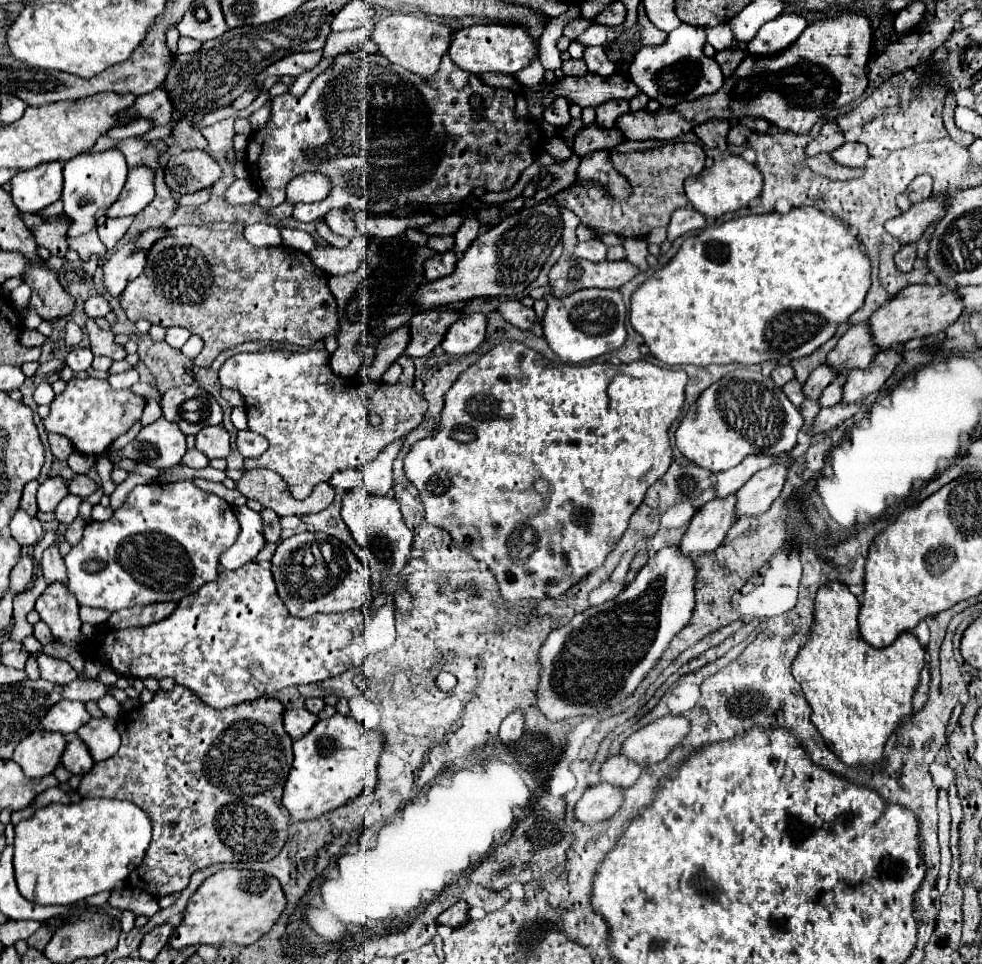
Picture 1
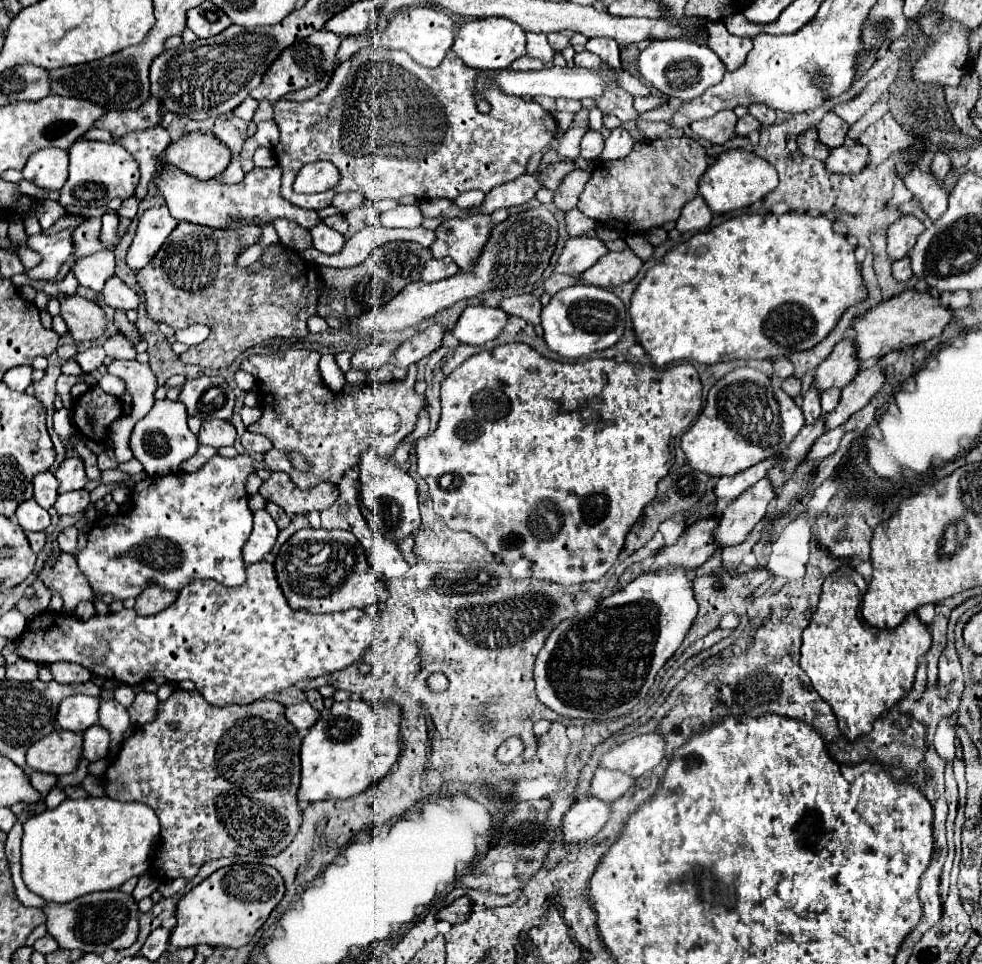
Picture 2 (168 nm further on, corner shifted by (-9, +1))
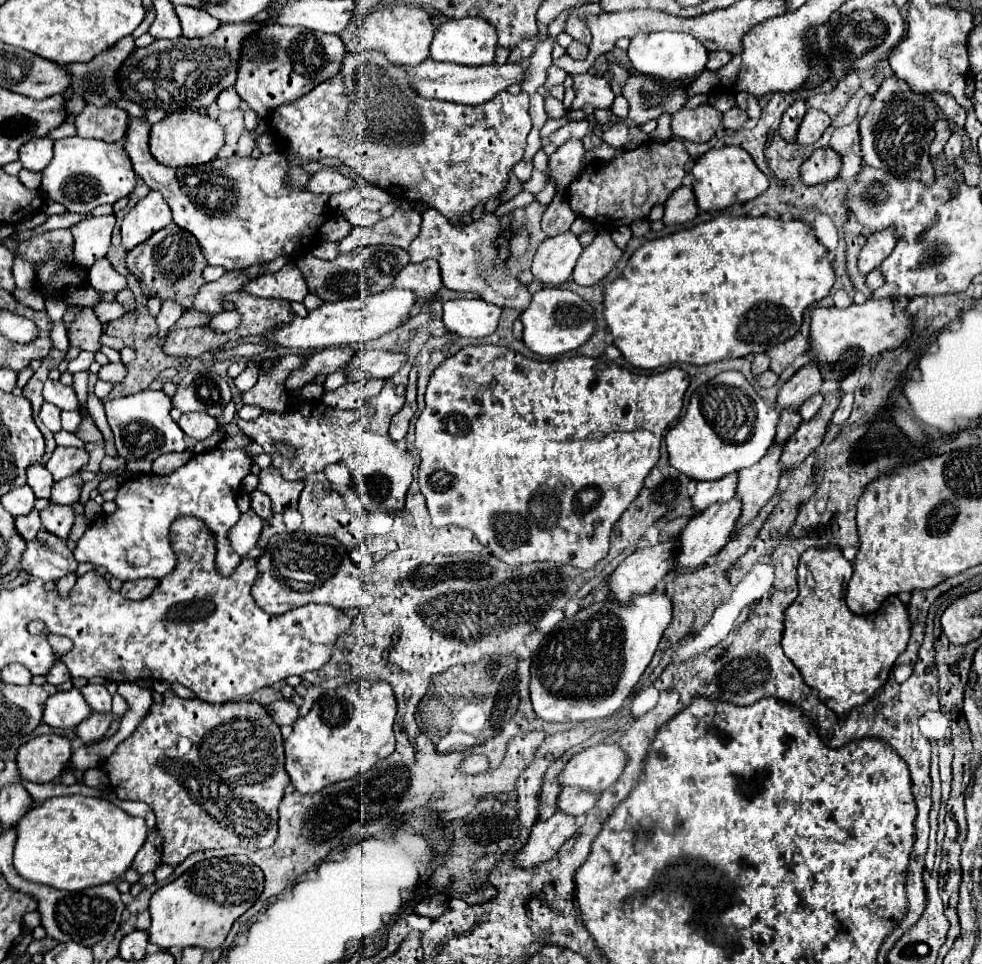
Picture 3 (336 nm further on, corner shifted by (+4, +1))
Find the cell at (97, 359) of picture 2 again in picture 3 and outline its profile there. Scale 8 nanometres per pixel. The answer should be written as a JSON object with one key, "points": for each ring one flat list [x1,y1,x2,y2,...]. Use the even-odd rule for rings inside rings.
{"points":[[82,350,82,352,78,354,78,358,72,360,72,362,68,364,68,372,74,374,74,372,78,372,78,370,88,370,92,362,94,362,94,352,86,352,86,350]]}

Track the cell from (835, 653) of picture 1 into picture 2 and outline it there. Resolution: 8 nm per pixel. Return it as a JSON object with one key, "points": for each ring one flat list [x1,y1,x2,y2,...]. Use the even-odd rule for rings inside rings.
{"points":[[841,566,835,570,825,582,817,610,811,616,809,626,803,630,803,644,801,644,801,668,811,678,813,688,819,696,831,704,841,732,847,736,849,742,859,738,861,734,869,734,873,722,885,714,885,710,893,708,901,698,905,698,913,686,917,658,923,658,931,648,931,634,927,626,917,618,917,614,907,614,905,622,897,626,897,630,877,630,869,626,861,618,861,602,867,584,863,576,859,576,851,566]]}

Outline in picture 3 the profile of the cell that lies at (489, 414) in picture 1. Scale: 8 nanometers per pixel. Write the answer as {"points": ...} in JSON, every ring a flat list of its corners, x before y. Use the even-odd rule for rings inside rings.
{"points":[[466,346,444,366,438,366,426,388,426,408,416,420,416,450,420,456,418,482,426,498,426,506,434,526,460,526,474,532,482,546,490,550,498,560,508,566,520,566,530,562,560,562,570,564,580,570,594,568,606,558,610,548,610,534,622,512,636,500,638,492,644,488,644,478,656,466,660,454,660,442,666,428,680,416,684,392,688,388,688,374,674,366,664,372,638,374,622,368,614,362,604,362,602,358,572,356,566,360,538,362,530,360,510,348,502,346]]}

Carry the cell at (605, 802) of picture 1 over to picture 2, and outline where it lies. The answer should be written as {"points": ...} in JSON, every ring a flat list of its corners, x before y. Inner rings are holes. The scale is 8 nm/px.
{"points":[[591,796,577,800,561,822,563,842,579,844,593,838,609,820,609,816,611,816,611,804]]}

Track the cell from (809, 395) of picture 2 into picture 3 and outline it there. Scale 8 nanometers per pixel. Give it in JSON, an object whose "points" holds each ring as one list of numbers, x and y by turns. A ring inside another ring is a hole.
{"points":[[780,410,780,424,778,424,776,442,786,442,800,424,802,424,802,416,798,410]]}

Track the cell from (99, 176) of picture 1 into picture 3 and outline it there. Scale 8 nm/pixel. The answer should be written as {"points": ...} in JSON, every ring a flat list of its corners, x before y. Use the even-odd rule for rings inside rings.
{"points":[[80,136,62,138,54,142,54,158,42,172,42,192,48,200,60,202,68,212,88,214,100,204,114,204,128,196,136,186,136,174,130,158,120,144,102,140,86,140]]}

